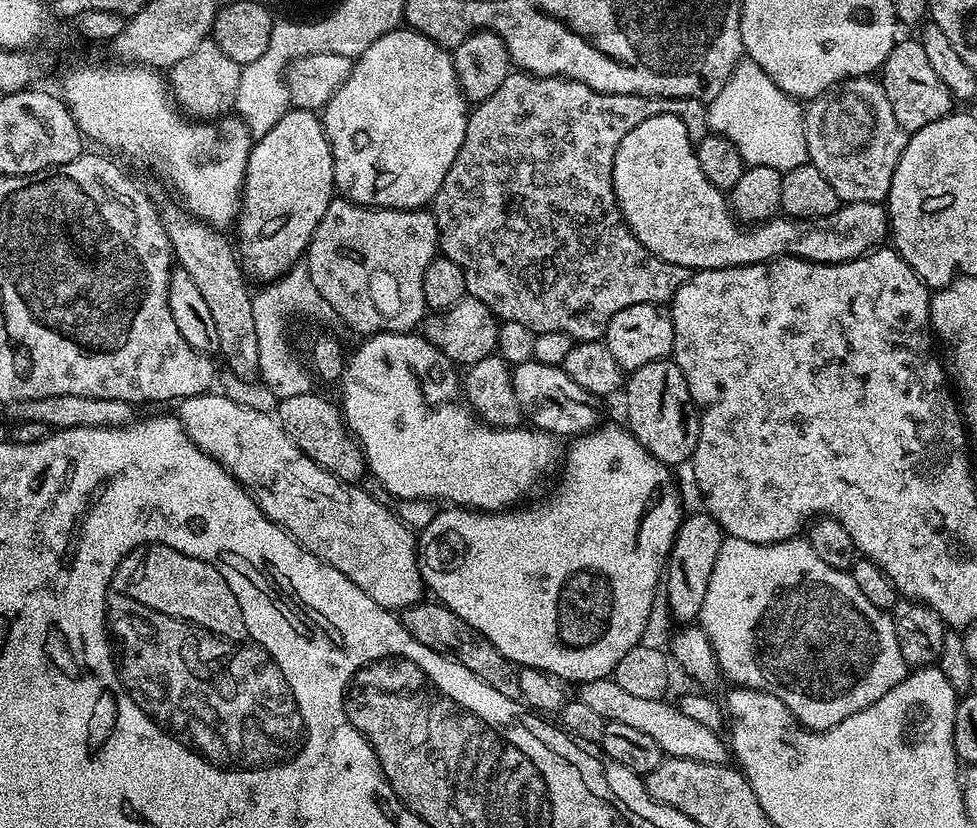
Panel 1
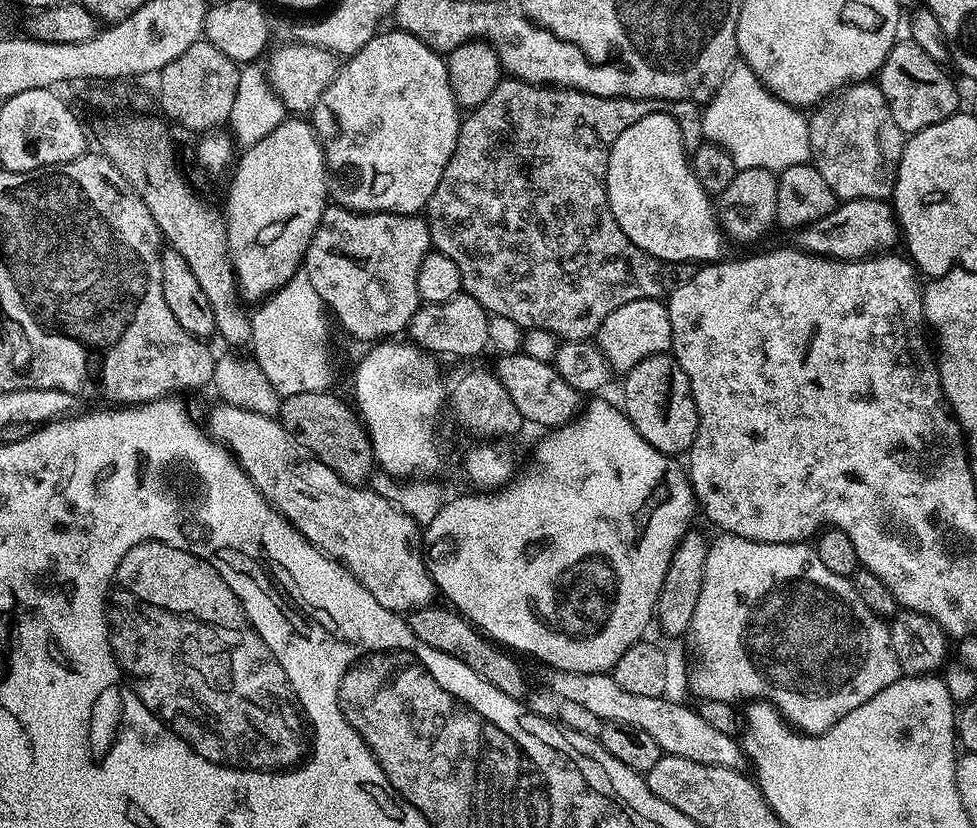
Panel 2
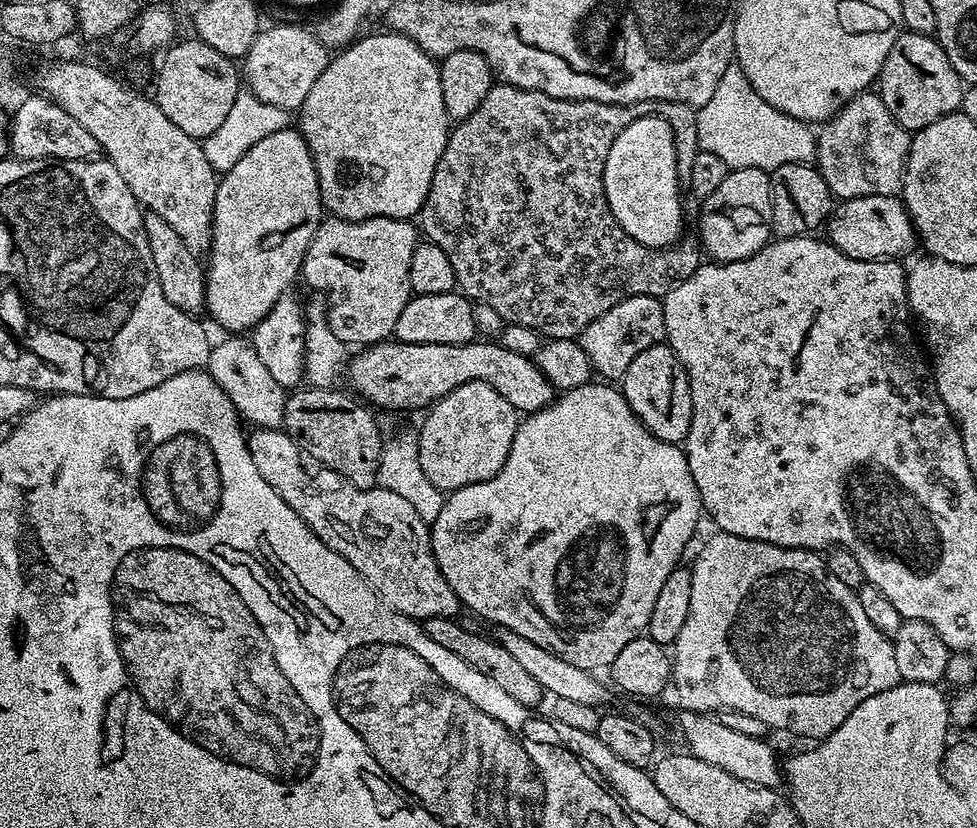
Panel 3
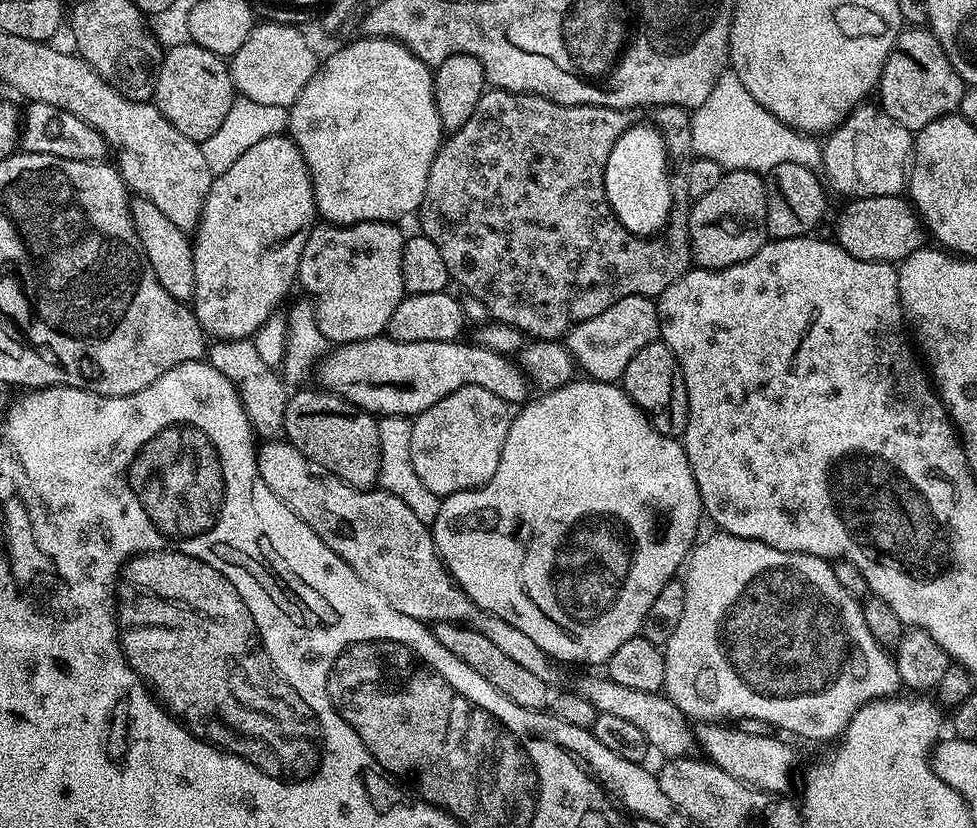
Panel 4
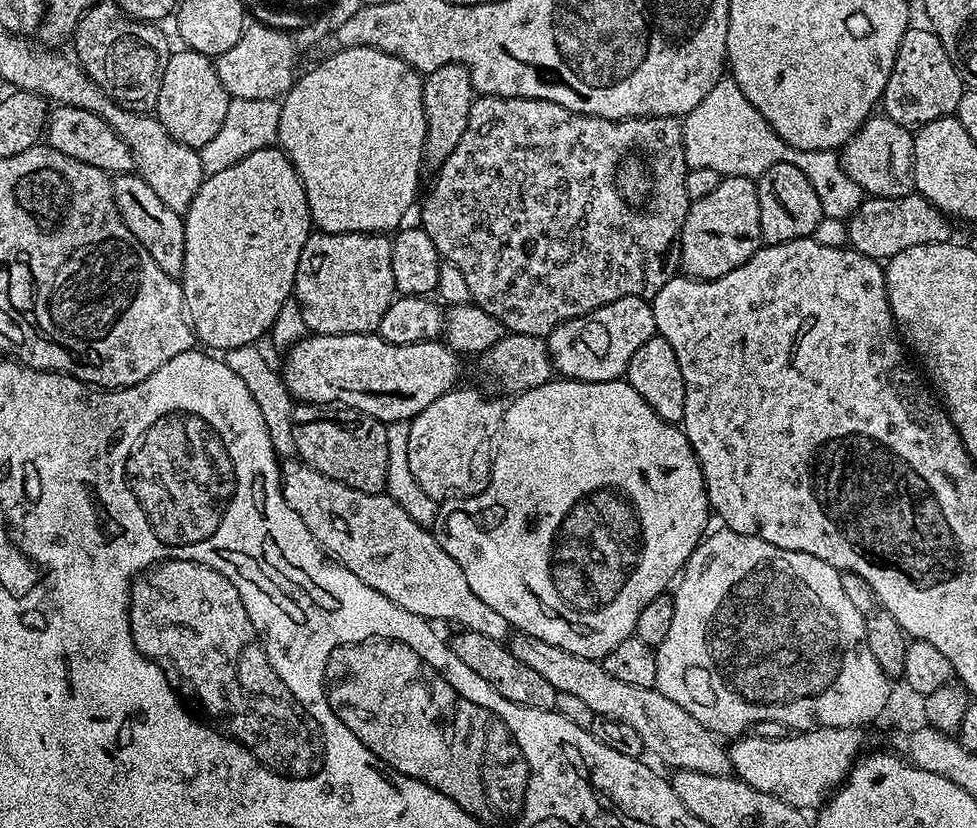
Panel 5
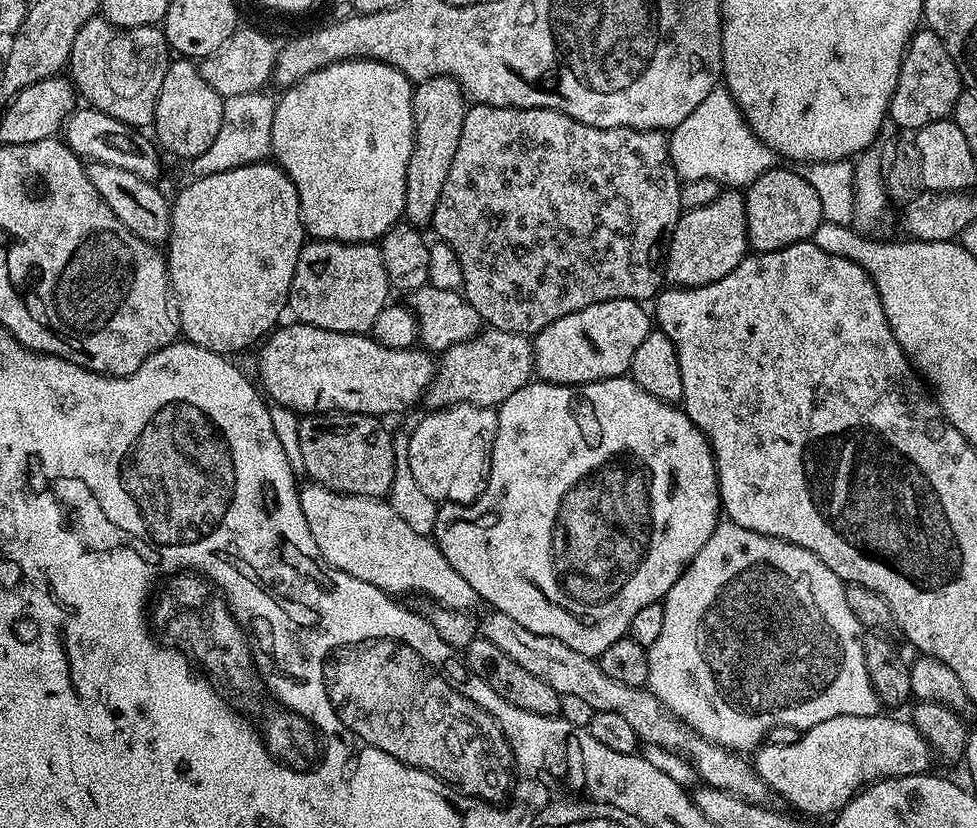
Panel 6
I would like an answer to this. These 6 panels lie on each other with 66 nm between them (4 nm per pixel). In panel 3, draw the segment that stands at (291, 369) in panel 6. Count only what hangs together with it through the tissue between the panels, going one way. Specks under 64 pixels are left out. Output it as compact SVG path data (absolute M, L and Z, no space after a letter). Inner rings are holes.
M381 342L365 347L357 356L353 355L347 364L346 380L352 383L351 391L361 401L380 408L421 408L429 406L442 399L450 390L458 390L458 386L466 386L466 382L486 382L486 386L494 386L510 406L514 406L521 414L531 414L542 410L554 399L552 383L538 370L533 357L514 354L514 350L506 350L502 342L473 342L470 344L402 344L399 342Z

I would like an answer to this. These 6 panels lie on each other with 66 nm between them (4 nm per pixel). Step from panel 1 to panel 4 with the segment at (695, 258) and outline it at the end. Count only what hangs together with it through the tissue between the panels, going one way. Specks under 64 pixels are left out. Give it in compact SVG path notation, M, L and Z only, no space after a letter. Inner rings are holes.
M644 127L627 128L622 138L614 142L610 158L606 158L604 193L612 213L616 215L618 222L622 222L627 232L651 237L659 233L669 221L674 193L672 193L672 184L668 181L670 157L664 149L664 139L655 127ZM903 195L862 196L847 203L836 220L834 235L835 243L846 250L846 254L863 260L899 262L925 247L926 229L916 209Z

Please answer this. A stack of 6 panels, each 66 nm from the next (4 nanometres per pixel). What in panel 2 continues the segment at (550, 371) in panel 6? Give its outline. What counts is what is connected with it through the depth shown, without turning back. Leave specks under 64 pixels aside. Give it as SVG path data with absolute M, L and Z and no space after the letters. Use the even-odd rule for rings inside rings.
M663 299L639 300L618 306L618 310L614 310L614 314L610 314L606 322L602 322L594 340L608 359L608 367L613 373L627 374L634 366L638 366L638 362L651 356L665 355L672 347L667 303Z

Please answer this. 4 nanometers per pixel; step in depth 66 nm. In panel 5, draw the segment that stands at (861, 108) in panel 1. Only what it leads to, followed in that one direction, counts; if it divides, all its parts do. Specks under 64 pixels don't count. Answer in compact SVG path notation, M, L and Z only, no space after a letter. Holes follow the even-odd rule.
M869 118L860 129L849 138L842 149L842 159L846 174L869 197L885 196L891 200L895 196L913 195L912 183L912 145L913 133L898 122L887 118Z

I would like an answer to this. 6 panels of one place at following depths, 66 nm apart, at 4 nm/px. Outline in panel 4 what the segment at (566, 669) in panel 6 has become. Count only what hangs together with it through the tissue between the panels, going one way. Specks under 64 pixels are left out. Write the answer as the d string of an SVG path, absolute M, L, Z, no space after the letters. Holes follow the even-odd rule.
M607 675L584 676L578 685L580 695L585 696L597 713L605 712L614 714L617 718L623 718L625 722L631 722L646 734L649 745L661 752L661 757L675 758L685 755L689 751L688 743L694 740L694 728L689 717L685 716L667 695L660 692L647 692L646 690L629 690L626 686L618 686L618 682L608 679Z

